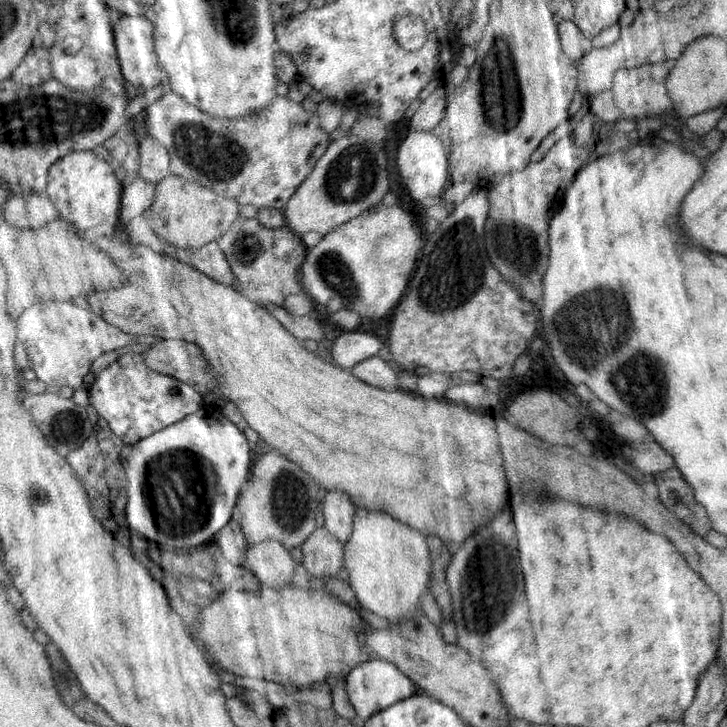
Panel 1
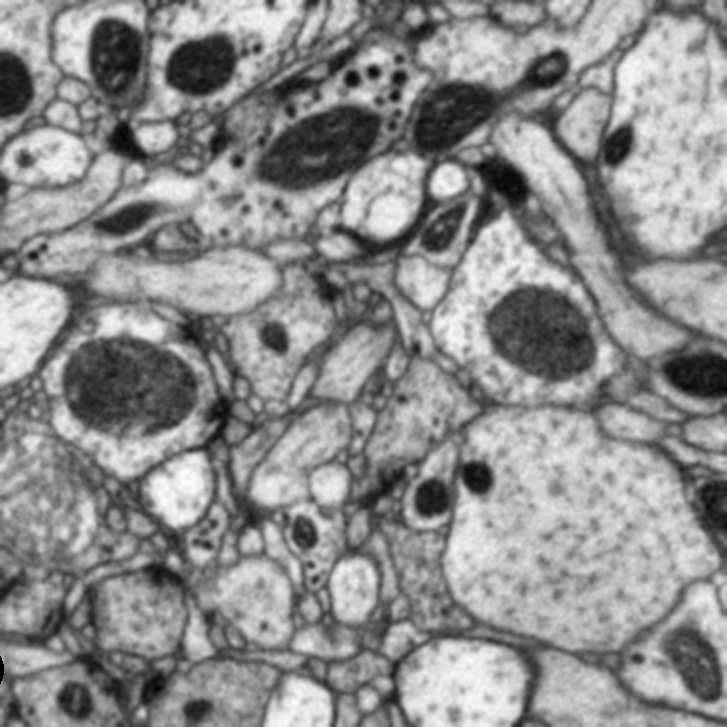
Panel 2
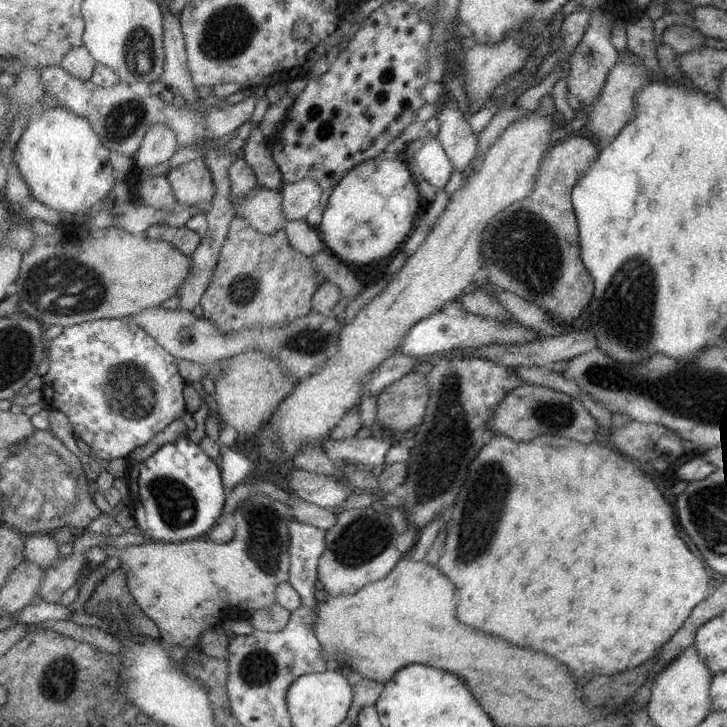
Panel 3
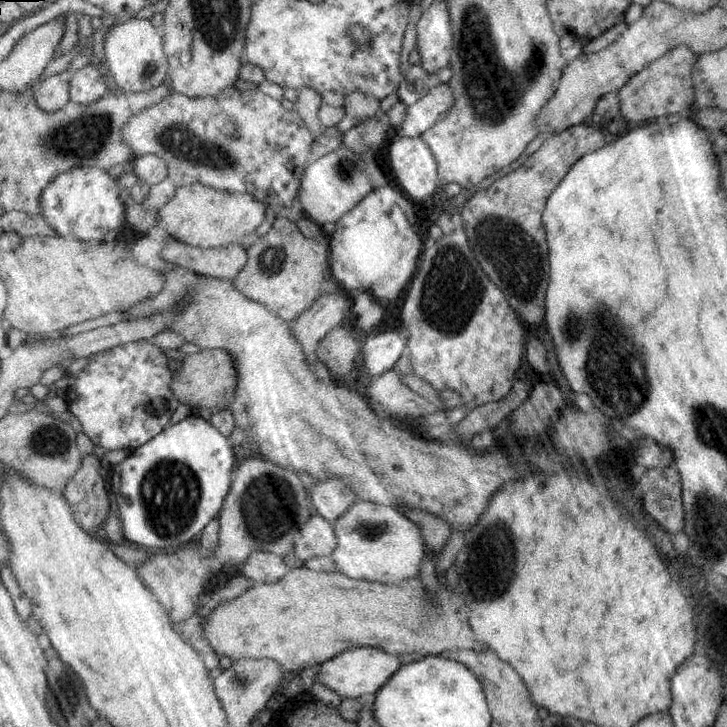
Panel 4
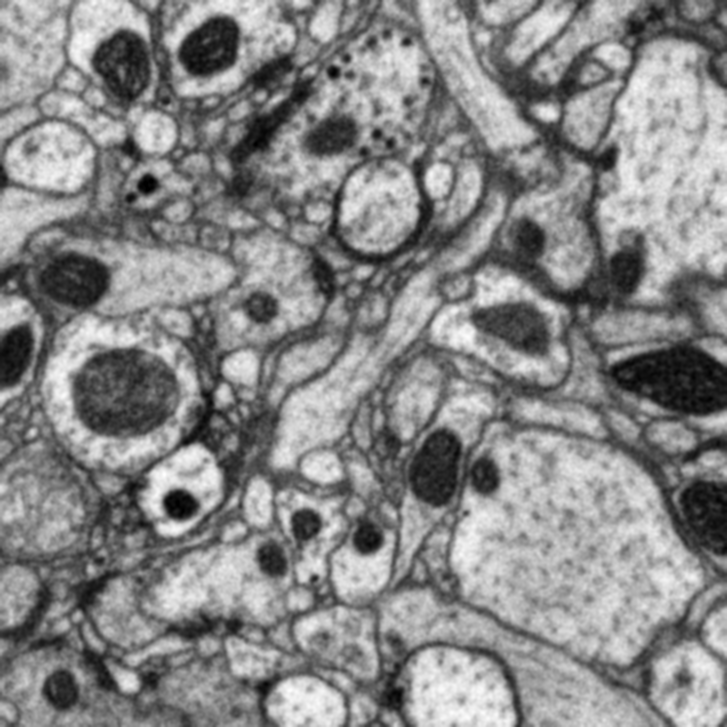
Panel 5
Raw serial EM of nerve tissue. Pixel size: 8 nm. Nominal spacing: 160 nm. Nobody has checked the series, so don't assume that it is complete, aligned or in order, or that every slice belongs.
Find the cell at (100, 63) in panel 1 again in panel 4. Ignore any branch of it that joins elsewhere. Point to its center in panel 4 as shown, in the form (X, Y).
(89, 85)

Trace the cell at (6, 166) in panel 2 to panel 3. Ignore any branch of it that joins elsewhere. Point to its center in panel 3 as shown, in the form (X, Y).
(63, 158)

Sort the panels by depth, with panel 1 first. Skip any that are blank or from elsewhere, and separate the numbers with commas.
1, 4, 3, 5, 2

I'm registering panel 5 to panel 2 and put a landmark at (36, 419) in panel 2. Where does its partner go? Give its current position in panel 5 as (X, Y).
(39, 433)

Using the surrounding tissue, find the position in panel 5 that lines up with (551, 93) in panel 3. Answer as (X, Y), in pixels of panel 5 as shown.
(552, 99)

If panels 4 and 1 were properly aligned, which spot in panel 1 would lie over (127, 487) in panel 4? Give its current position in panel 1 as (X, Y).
(141, 479)

